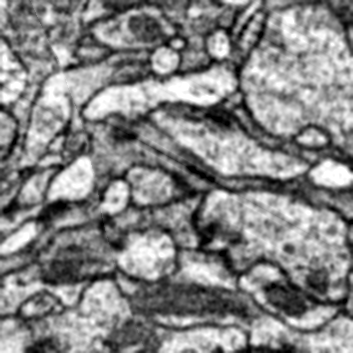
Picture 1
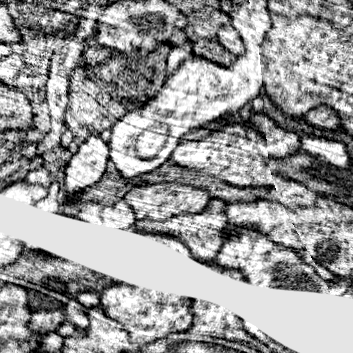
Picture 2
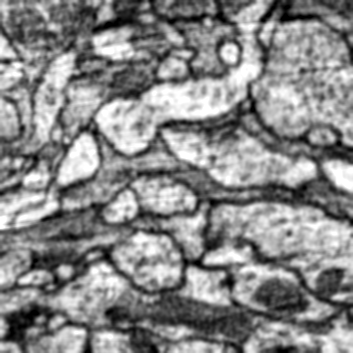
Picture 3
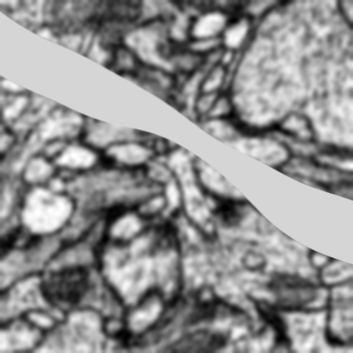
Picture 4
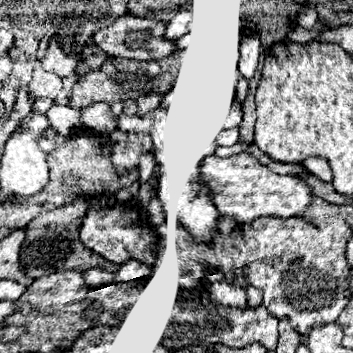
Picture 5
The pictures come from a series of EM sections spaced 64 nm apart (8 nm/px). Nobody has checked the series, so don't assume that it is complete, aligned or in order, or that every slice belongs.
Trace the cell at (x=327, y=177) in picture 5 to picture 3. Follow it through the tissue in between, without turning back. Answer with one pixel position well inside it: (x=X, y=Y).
(x=322, y=136)

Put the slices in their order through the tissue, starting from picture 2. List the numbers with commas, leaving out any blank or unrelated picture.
2, 3, 1, 4, 5

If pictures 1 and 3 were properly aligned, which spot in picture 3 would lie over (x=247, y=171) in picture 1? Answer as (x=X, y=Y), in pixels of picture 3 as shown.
(x=255, y=183)

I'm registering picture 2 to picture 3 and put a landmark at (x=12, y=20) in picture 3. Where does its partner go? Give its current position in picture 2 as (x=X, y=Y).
(x=20, y=2)

